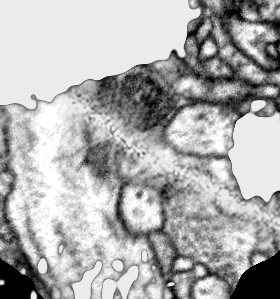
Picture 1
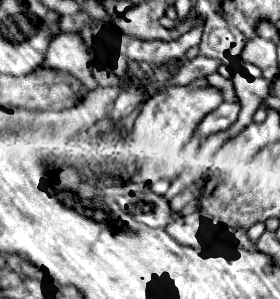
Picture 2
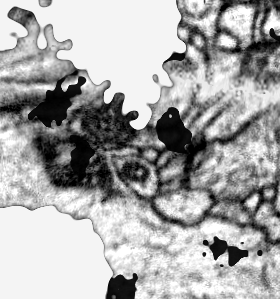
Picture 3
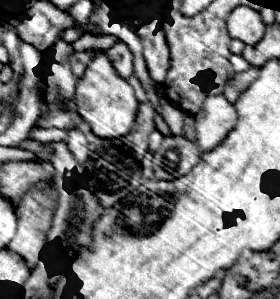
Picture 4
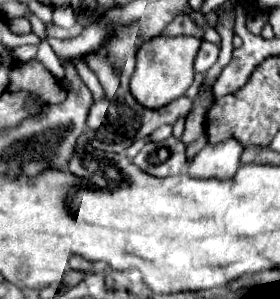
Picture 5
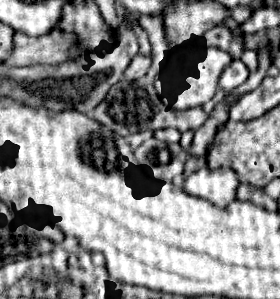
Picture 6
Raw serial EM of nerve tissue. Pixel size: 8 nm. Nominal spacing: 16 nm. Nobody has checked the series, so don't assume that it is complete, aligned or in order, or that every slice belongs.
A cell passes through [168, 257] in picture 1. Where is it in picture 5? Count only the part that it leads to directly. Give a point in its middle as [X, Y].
[259, 154]

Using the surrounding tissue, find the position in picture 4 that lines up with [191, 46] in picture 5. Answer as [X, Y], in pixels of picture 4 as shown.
[102, 66]

